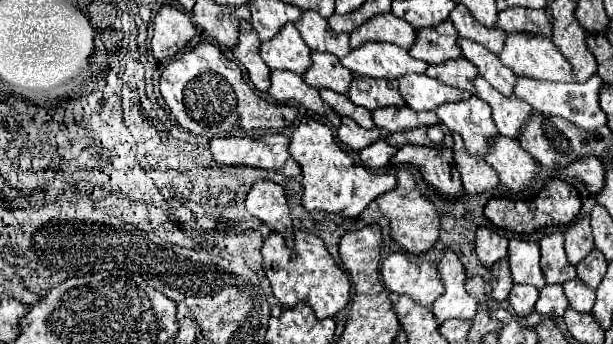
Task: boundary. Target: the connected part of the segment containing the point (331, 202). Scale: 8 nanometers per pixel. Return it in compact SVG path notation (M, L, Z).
M314 118L300 120L290 138L288 150L292 158L302 166L302 206L306 210L326 210L356 218L376 196L396 186L394 174L372 174L364 166L356 166L352 156L336 144L332 130Z

